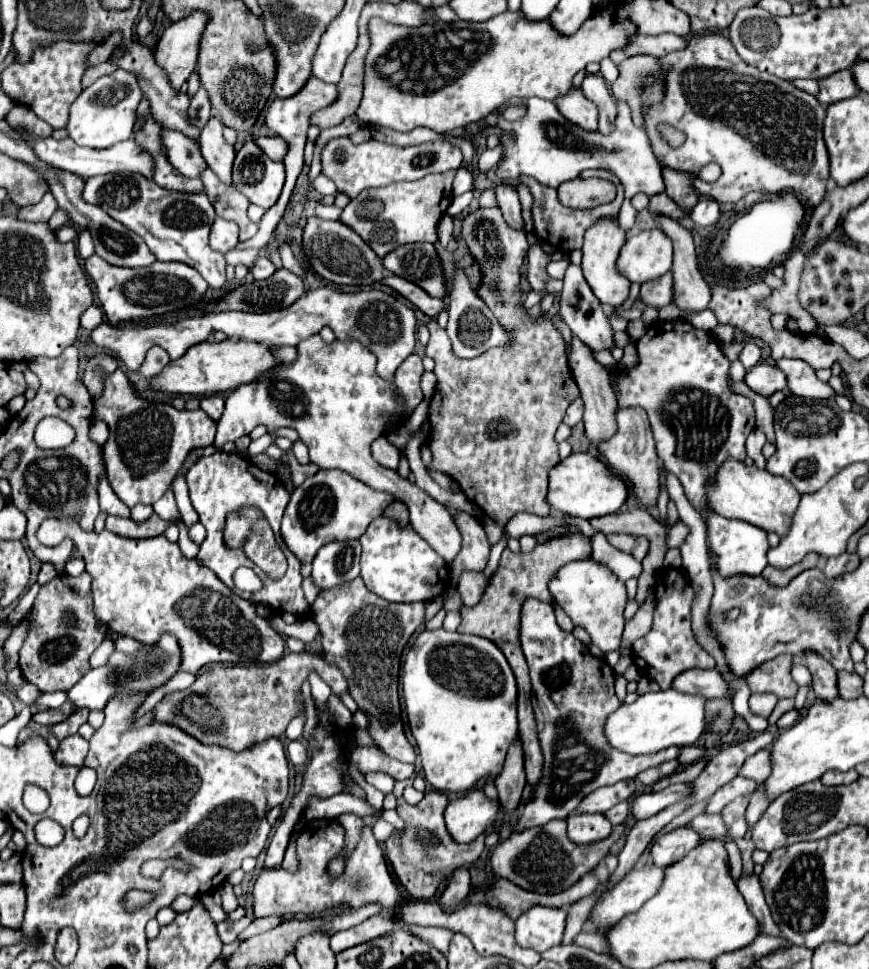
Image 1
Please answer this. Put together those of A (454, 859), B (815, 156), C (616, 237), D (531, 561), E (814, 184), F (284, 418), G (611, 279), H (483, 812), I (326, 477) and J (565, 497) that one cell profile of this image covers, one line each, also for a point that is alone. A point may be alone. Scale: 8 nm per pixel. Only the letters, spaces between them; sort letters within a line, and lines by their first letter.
A
B E
C G
D
F
H
I
J

